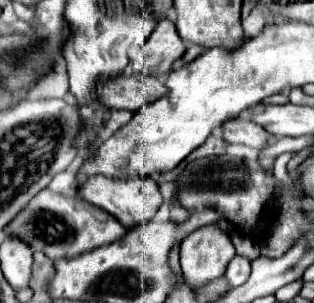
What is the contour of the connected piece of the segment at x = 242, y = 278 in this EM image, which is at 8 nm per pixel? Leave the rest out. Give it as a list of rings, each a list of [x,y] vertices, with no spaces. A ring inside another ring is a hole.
[[[235,255],[227,267],[227,281],[231,287],[239,287],[249,279],[249,259]]]

